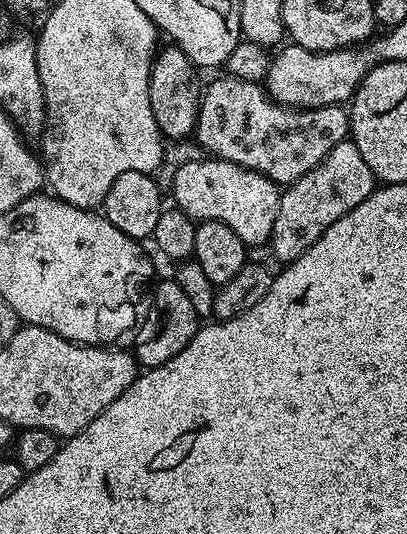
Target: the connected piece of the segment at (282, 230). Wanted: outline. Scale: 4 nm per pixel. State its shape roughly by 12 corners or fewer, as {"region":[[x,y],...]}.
{"region":[[348,138],[282,189],[269,241],[301,258],[377,181]]}

